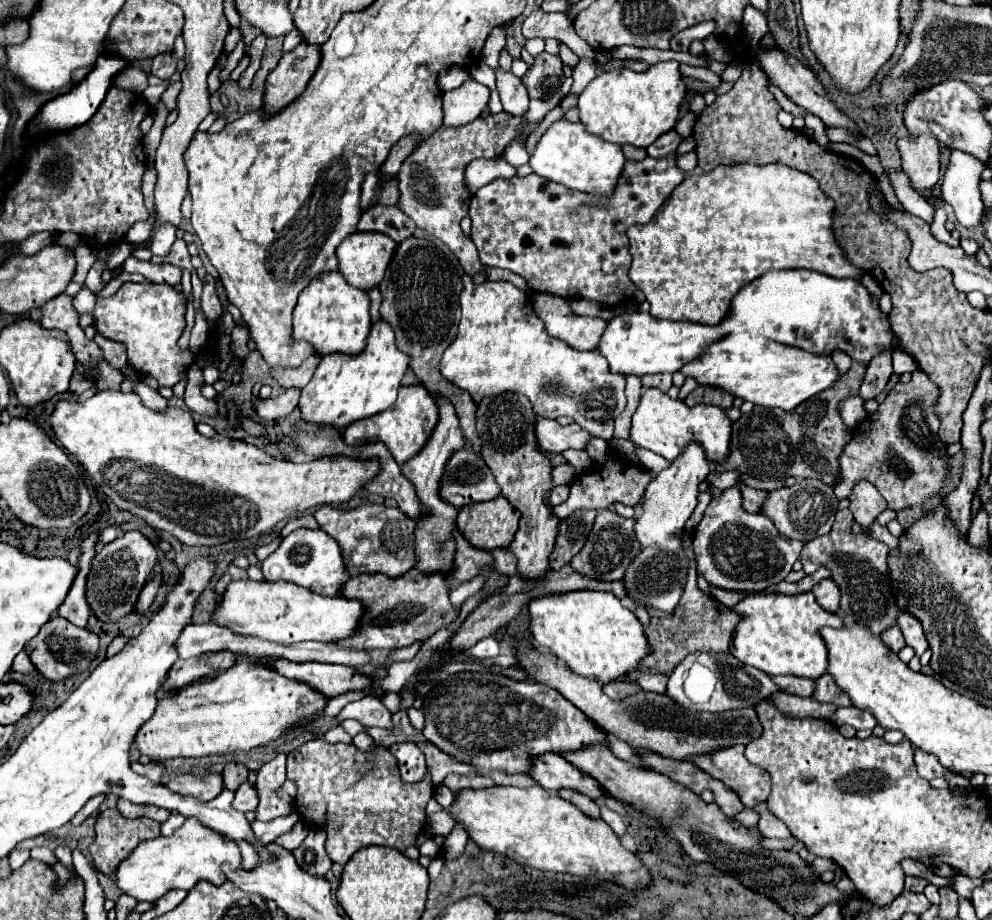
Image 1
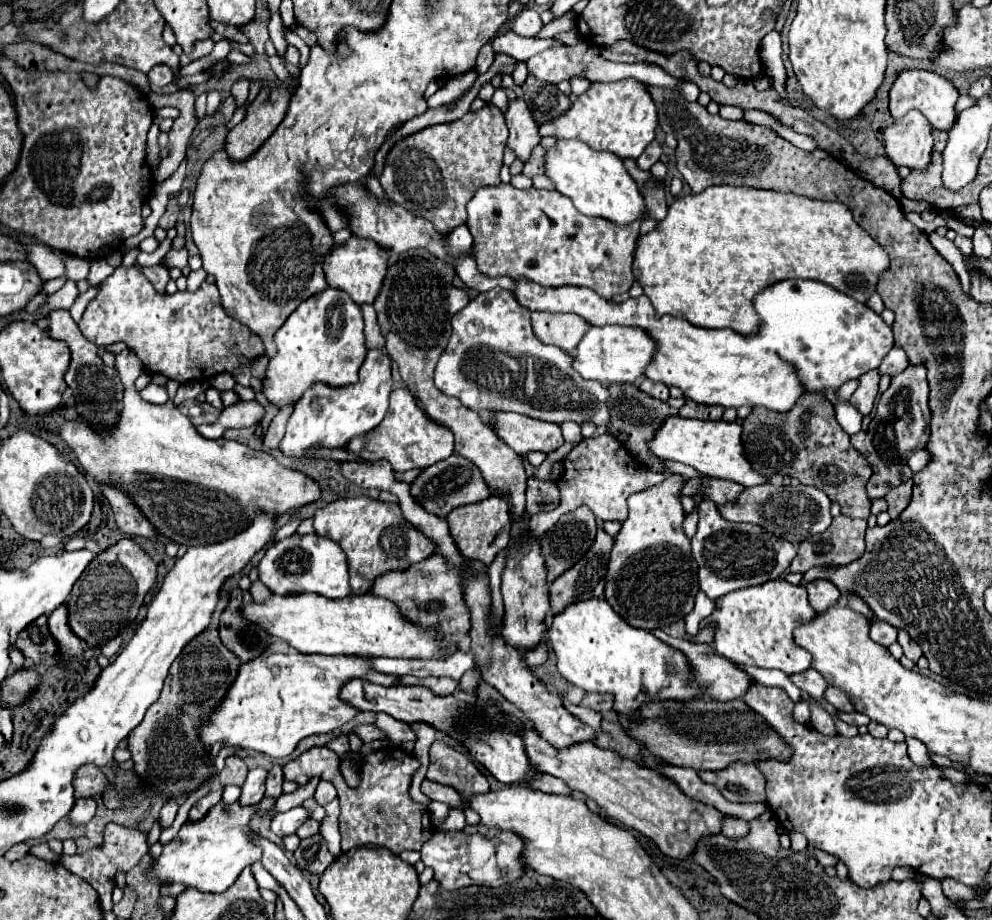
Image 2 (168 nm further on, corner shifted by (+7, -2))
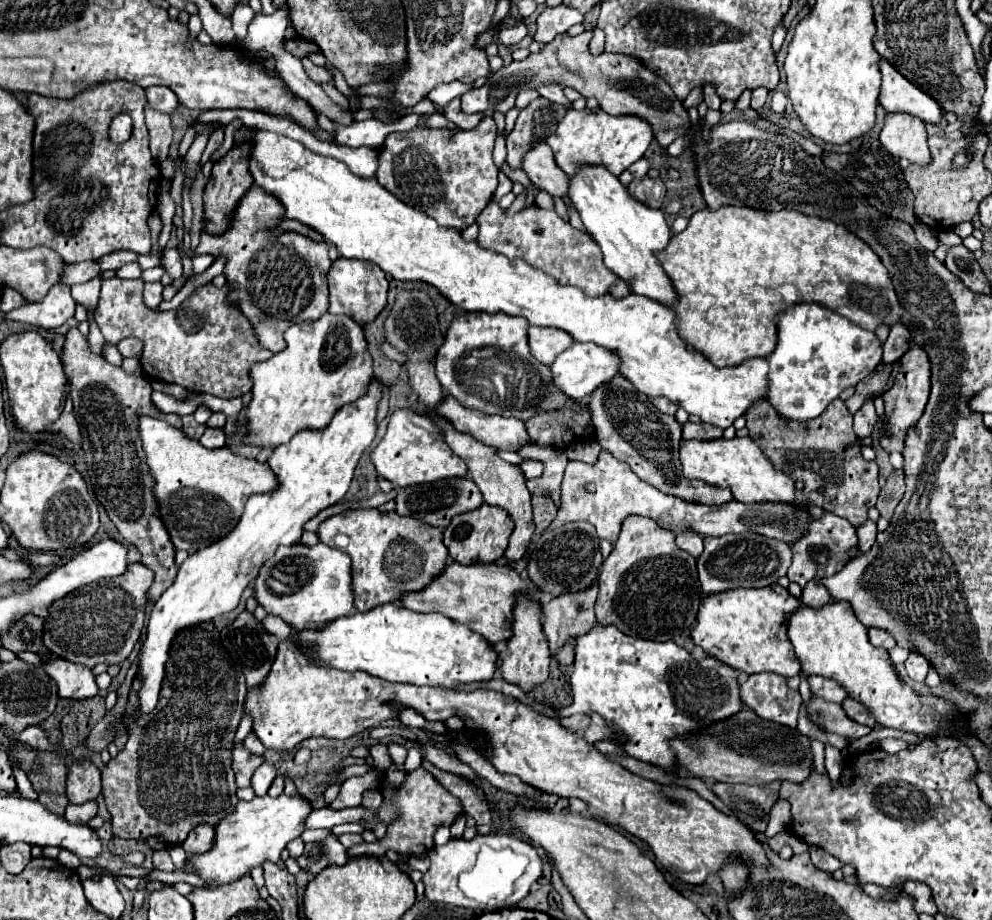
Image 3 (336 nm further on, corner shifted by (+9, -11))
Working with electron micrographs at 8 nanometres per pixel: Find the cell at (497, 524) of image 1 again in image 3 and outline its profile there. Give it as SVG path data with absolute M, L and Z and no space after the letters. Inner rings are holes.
M482 504L478 510L466 512L462 516L456 516L450 526L444 530L444 544L448 548L448 554L458 564L472 564L472 562L498 562L504 556L504 550L508 546L508 538L514 530L514 524L506 510L498 506Z

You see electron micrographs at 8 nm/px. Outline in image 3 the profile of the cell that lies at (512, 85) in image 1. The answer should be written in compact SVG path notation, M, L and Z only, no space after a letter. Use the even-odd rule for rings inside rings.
M534 144L534 148L526 152L522 156L522 170L538 188L546 190L548 194L566 196L568 176L556 166L548 144Z

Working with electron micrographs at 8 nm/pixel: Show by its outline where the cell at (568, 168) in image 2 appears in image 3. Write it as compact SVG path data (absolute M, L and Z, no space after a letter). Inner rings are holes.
M582 164L578 168L578 172L570 178L570 186L568 186L568 198L572 200L574 208L578 210L580 218L582 218L582 224L584 228L588 230L588 234L594 236L594 240L600 244L602 248L602 254L604 254L604 264L616 272L624 282L632 282L632 290L636 294L642 294L642 296L648 296L648 298L654 298L666 306L670 306L674 300L676 300L676 292L670 284L670 280L666 278L664 270L660 268L660 262L658 258L654 256L656 250L662 250L666 248L668 240L670 240L670 228L664 220L664 214L662 210L656 210L656 208L650 208L638 200L634 200L626 186L618 180L618 176L614 176L606 166L588 166L588 164Z

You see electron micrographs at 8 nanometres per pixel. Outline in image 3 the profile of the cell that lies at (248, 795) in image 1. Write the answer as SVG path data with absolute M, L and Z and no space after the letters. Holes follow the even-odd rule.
M262 764L262 766L254 772L254 776L252 776L252 788L254 788L254 794L256 794L256 796L266 796L266 792L268 792L268 788L270 788L270 784L272 784L274 778L276 778L274 766Z

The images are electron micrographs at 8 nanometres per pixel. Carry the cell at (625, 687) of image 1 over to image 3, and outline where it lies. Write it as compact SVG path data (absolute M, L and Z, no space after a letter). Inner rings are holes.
M572 714L568 718L562 718L560 724L564 728L570 728L572 732L584 732L590 726L590 716L588 714Z

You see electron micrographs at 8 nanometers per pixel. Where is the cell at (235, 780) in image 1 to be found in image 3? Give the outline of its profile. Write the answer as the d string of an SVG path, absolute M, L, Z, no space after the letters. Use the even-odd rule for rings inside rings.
M242 744L234 746L234 750L232 750L232 770L234 770L234 776L236 776L236 786L238 788L250 786L250 776L254 774L254 770L260 764L262 764L262 758L250 756L250 752L246 752L242 748Z

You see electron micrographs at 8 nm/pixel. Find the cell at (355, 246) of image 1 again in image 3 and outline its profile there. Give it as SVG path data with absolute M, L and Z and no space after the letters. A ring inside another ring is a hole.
M338 258L332 262L328 270L328 288L330 288L330 312L332 314L346 314L358 324L372 322L378 312L386 306L388 298L388 278L376 264L366 260L346 260Z

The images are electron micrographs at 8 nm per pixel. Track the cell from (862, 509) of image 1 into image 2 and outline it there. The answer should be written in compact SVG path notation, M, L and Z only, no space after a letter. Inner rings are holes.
M804 393L786 413L754 407L744 419L742 441L758 473L766 477L774 477L776 473L794 477L804 485L822 489L832 501L838 501L842 505L842 515L868 519L870 499L866 495L866 483L872 475L870 463L852 447L850 437L836 421L832 403L822 395Z

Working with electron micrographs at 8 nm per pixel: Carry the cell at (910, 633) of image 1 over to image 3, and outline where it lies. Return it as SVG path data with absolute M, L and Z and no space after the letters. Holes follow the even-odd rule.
M910 652L910 656L908 656L908 660L904 662L904 666L906 666L908 676L910 676L912 680L916 680L916 682L924 682L926 672L930 670L928 660L926 660L924 656L920 656L920 654L914 654L914 652Z

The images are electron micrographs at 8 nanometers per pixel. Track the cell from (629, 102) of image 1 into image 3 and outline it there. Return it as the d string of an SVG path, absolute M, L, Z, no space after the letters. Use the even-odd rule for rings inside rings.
M568 110L560 120L556 132L546 138L546 144L552 148L556 164L572 176L578 164L604 164L614 176L620 176L628 166L644 156L652 142L650 124L640 116L610 116L602 110Z

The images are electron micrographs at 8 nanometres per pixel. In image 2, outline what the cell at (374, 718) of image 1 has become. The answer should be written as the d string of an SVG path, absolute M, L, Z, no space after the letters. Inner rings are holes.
M378 715L376 727L382 729L388 735L390 743L394 743L394 745L400 745L404 741L416 741L416 733L410 729L408 723L398 721L398 719L392 719L388 715Z

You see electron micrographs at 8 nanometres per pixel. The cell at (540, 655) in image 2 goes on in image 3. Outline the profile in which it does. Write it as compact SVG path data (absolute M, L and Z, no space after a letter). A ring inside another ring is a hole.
M572 642L564 644L556 654L552 654L552 660L554 662L560 662L564 666L572 666L572 660L574 660L574 644Z

